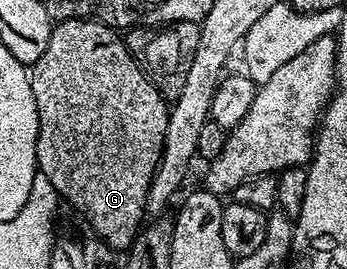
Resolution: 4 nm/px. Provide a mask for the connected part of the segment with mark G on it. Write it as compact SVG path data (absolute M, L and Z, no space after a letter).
M63 19L55 22L50 29L48 49L44 49L44 53L40 53L40 57L29 68L29 72L32 97L36 97L36 109L38 110L36 157L40 174L48 177L48 181L52 181L52 185L65 202L67 199L72 206L82 210L82 215L90 222L91 229L108 246L129 248L130 244L134 242L134 238L140 233L140 228L143 226L142 218L147 218L148 215L146 210L148 189L152 185L154 170L158 168L158 162L164 149L164 133L168 129L168 117L170 116L168 100L159 93L154 82L146 76L141 65L134 60L134 56L126 47L125 38L115 28L106 23L100 23L97 19Z

